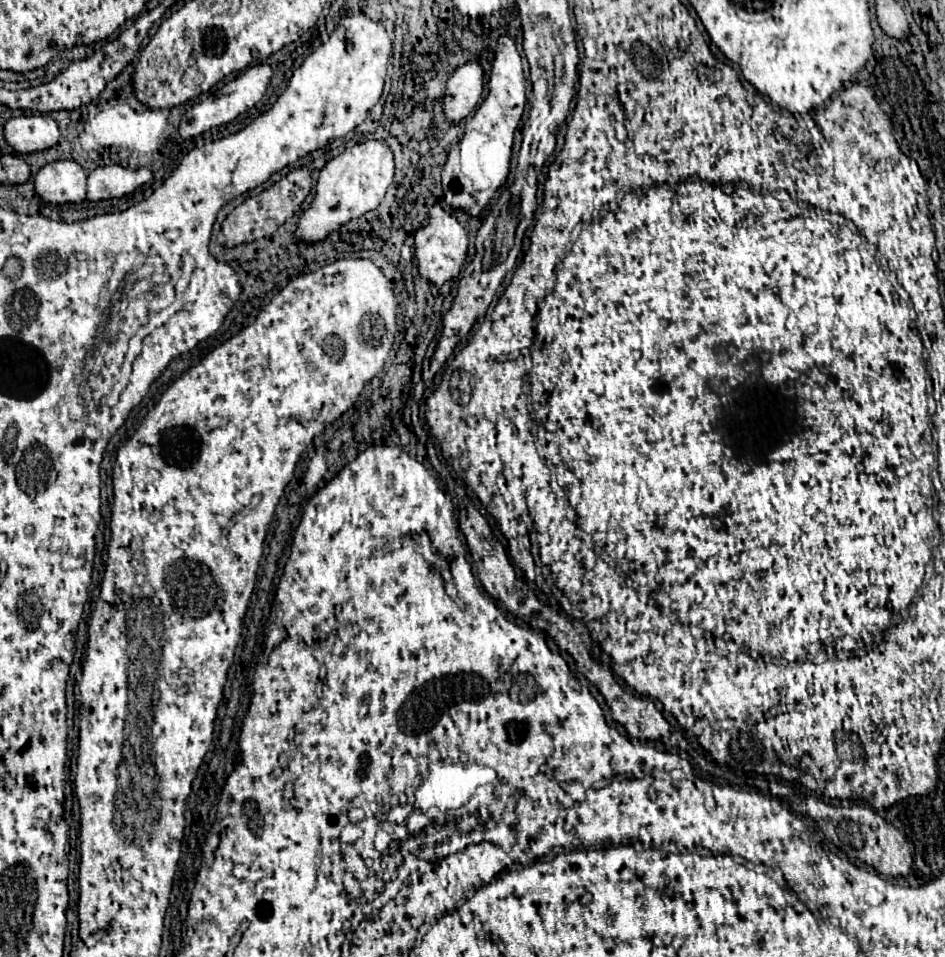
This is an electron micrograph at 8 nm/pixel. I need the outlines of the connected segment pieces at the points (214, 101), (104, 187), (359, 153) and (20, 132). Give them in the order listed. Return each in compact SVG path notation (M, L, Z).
M254 64L250 68L246 68L240 76L236 76L234 80L230 80L226 86L223 87L222 93L218 95L209 95L203 99L202 102L194 104L184 116L182 116L182 124L180 124L180 136L183 140L191 139L192 136L198 136L202 132L220 126L220 124L228 124L232 122L238 114L246 112L248 108L252 108L256 102L262 100L268 84L272 78L272 68L270 64Z
M100 166L88 176L88 200L110 200L130 194L152 178L148 168L128 170L122 166Z
M368 140L346 148L340 156L336 156L322 168L316 181L314 200L310 208L298 218L298 226L294 232L296 240L302 240L302 244L318 244L350 220L378 208L386 194L386 188L392 184L392 178L394 160L392 150L386 142Z
M18 116L4 124L4 138L18 154L32 154L52 148L60 132L50 116Z

